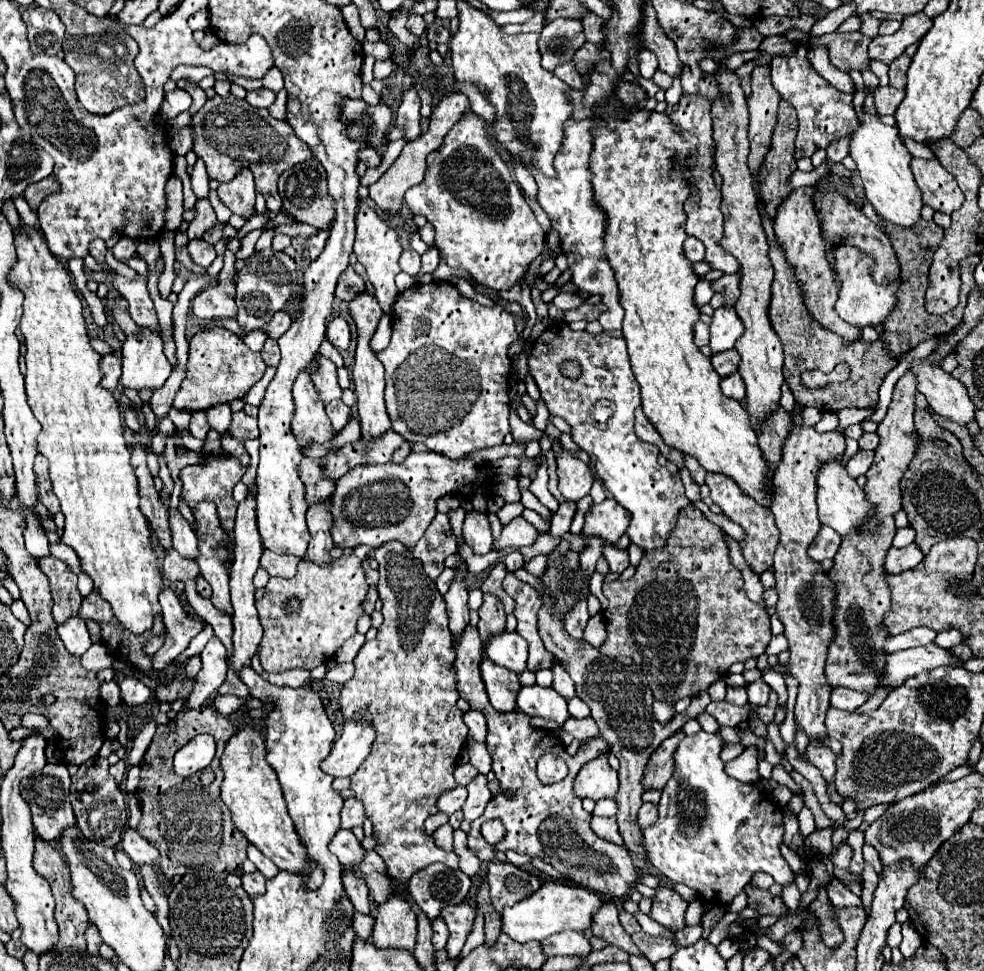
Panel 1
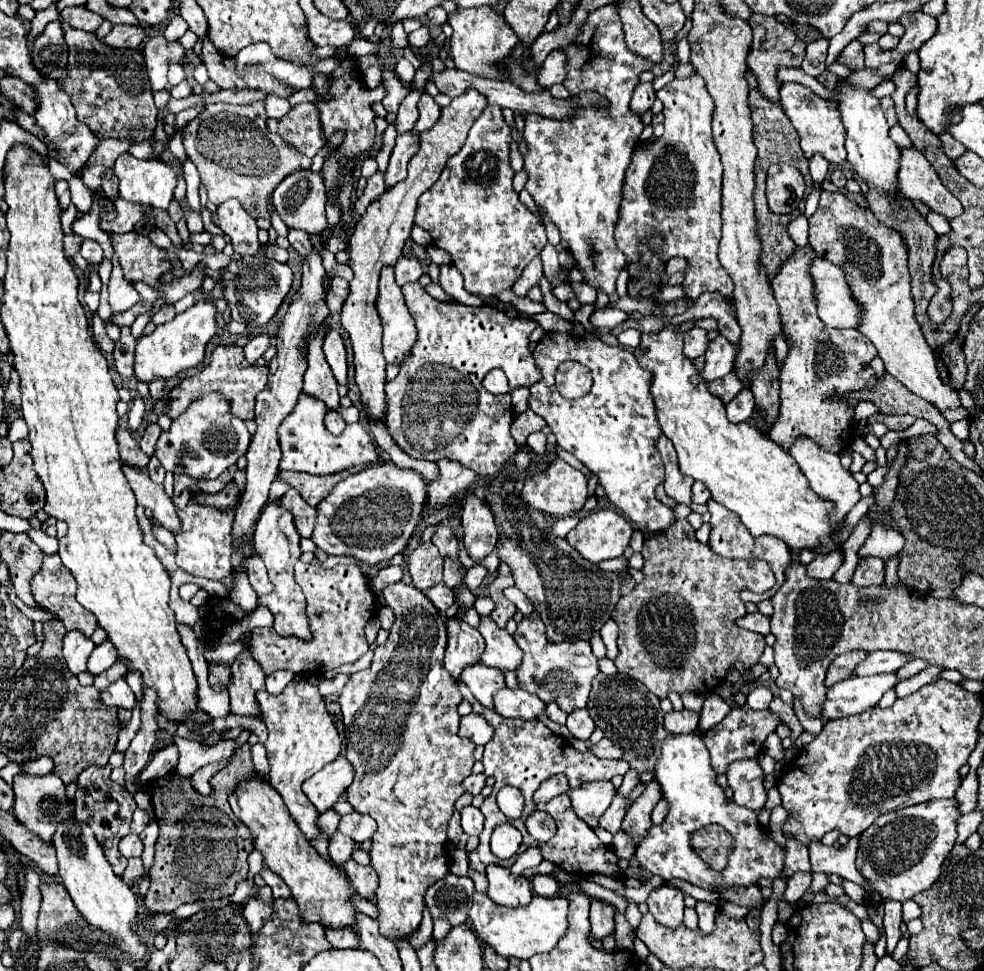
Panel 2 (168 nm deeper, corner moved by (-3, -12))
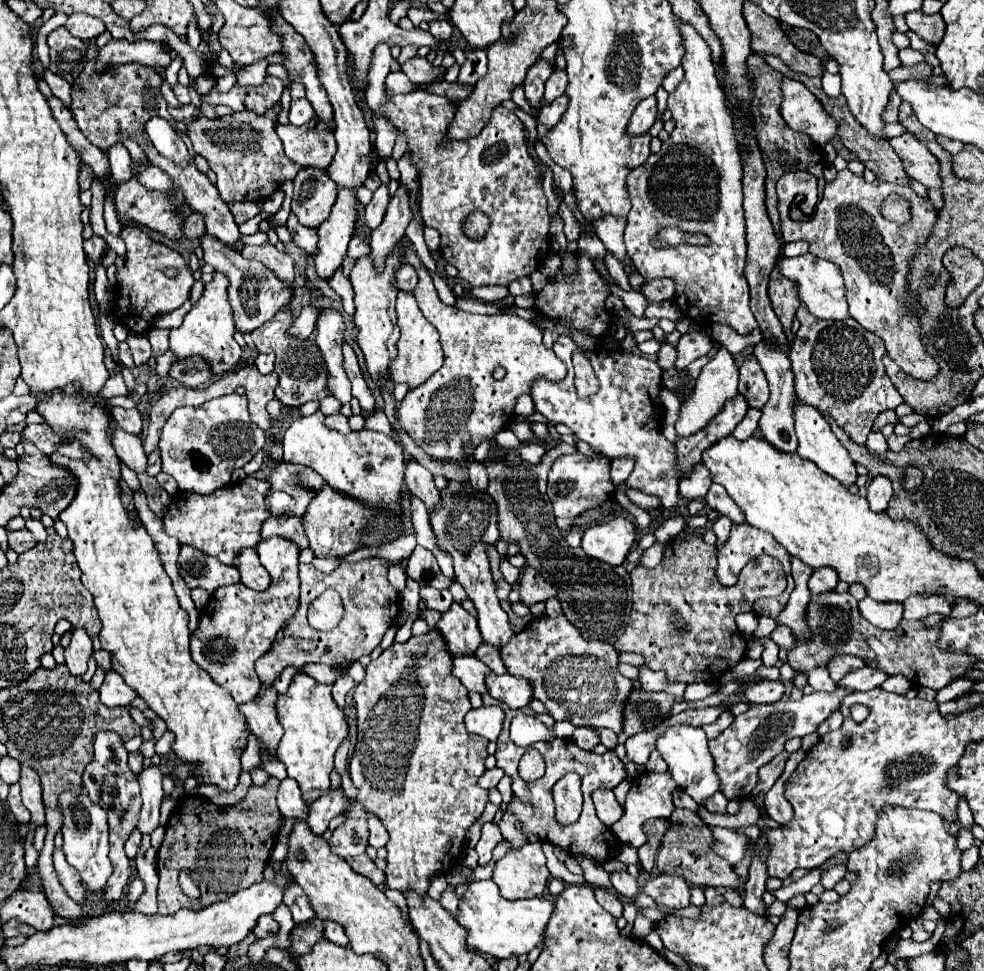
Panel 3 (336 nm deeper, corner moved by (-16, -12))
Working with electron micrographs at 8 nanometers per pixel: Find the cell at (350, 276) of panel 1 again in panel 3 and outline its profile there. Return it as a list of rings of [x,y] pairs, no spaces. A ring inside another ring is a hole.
[[[342,269],[334,273],[334,277],[332,277],[332,281],[328,281],[328,285],[342,297],[344,311],[346,311],[348,315],[352,315],[352,313],[354,313],[354,303],[352,303],[352,297],[354,297],[354,293],[352,293],[352,283],[350,283],[348,277],[342,275]]]

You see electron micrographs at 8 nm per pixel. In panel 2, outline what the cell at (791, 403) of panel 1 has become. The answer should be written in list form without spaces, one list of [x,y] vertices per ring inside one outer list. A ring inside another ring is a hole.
[[[779,334],[775,338],[774,348],[775,348],[775,354],[776,354],[776,359],[777,359],[777,367],[780,371],[783,365],[783,361],[785,360],[785,357],[787,356],[787,353],[789,351],[788,345],[781,334]]]

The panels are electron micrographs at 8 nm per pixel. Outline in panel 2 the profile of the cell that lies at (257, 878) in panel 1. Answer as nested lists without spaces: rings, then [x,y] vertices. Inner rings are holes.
[[[265,885],[261,887],[261,897],[259,899],[249,899],[243,907],[243,917],[249,923],[251,933],[259,933],[259,929],[265,925],[265,921],[271,917],[273,909],[271,909],[271,889]]]

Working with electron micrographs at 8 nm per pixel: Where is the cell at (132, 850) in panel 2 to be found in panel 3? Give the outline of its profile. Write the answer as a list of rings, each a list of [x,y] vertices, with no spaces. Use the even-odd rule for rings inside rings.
[[[134,829],[134,831],[132,831],[132,835],[130,835],[130,837],[128,837],[128,841],[126,841],[126,855],[128,855],[130,859],[134,859],[134,857],[136,857],[138,849],[140,849],[140,841],[142,841],[142,833],[140,833],[138,829]]]

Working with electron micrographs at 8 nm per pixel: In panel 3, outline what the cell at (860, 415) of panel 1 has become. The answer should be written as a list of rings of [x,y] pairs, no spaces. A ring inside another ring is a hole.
[[[884,411],[884,413],[880,413],[880,415],[876,417],[872,429],[874,429],[874,431],[880,431],[886,423],[898,423],[898,417],[896,417],[894,411]]]

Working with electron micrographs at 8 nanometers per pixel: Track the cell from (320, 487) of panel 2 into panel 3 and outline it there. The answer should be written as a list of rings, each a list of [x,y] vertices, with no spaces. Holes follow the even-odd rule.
[[[280,463],[270,475],[268,511],[272,515],[304,513],[322,485],[324,479],[318,473],[312,473],[312,469]]]

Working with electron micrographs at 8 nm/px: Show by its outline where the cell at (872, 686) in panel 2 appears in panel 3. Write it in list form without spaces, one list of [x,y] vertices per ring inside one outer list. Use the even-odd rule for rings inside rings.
[[[838,687],[836,691],[832,693],[826,693],[826,691],[814,691],[812,695],[804,695],[800,701],[792,701],[792,699],[780,699],[772,705],[750,705],[750,709],[742,715],[738,715],[734,719],[734,723],[722,733],[718,735],[716,739],[710,741],[710,753],[714,755],[714,761],[716,761],[716,773],[720,777],[720,791],[728,797],[728,799],[746,799],[750,795],[750,791],[754,789],[756,781],[758,781],[758,769],[762,765],[766,765],[768,761],[772,761],[782,749],[784,749],[784,743],[790,739],[790,737],[804,737],[812,731],[816,731],[816,727],[826,721],[834,711],[840,711],[840,705],[844,701],[846,695],[850,695],[852,691],[850,689],[844,689],[844,687]]]

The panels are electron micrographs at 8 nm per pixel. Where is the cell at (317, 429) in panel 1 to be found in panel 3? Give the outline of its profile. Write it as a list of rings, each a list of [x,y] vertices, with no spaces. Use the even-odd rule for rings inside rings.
[[[316,411],[314,415],[300,415],[290,423],[282,437],[284,461],[306,465],[322,475],[322,479],[336,491],[360,497],[372,505],[386,507],[388,503],[398,503],[402,499],[404,451],[398,447],[396,439],[372,429],[338,433],[326,427],[324,419],[326,415]]]

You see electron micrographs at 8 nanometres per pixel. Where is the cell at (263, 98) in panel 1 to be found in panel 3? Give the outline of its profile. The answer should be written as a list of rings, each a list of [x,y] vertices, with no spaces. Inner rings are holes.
[[[294,99],[290,103],[290,123],[292,125],[304,125],[314,117],[312,105],[308,105],[308,99]]]

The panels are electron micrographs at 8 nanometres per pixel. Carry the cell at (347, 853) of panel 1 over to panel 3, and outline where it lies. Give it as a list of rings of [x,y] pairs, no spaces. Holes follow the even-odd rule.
[[[356,801],[344,813],[348,815],[348,821],[332,833],[332,839],[328,841],[330,851],[338,857],[362,855],[368,847],[368,813]]]

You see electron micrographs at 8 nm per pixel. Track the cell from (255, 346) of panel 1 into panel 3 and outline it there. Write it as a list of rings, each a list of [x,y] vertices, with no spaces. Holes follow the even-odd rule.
[[[308,305],[302,309],[302,313],[294,319],[292,327],[288,329],[290,337],[296,339],[308,339],[316,329],[316,315],[312,313],[312,309],[308,309]]]

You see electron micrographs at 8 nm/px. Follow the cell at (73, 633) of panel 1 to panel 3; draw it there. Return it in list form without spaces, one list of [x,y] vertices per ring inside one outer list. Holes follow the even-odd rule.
[[[74,629],[72,639],[68,649],[64,651],[66,655],[66,665],[72,675],[84,675],[88,671],[88,661],[94,653],[92,639],[84,629]]]

